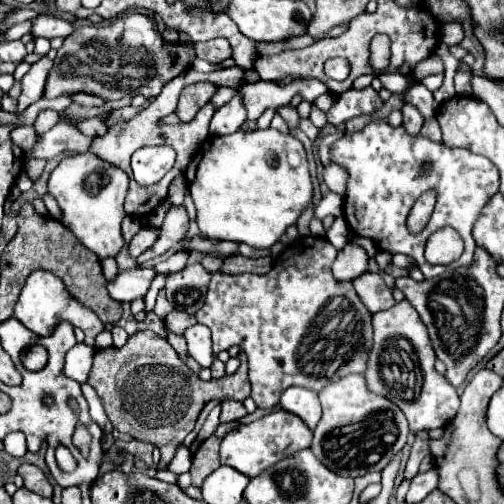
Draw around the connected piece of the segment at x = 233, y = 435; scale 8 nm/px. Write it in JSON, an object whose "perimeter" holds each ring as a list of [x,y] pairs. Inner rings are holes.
{"perimeter":[[[279,409],[271,415],[265,415],[259,421],[239,425],[233,431],[229,431],[223,437],[221,449],[219,449],[221,465],[229,465],[247,477],[255,477],[263,473],[267,467],[281,461],[285,455],[291,455],[291,451],[295,453],[295,451],[307,449],[311,445],[311,439],[313,439],[313,433],[309,431],[309,427],[305,427],[305,423],[297,415]]]}

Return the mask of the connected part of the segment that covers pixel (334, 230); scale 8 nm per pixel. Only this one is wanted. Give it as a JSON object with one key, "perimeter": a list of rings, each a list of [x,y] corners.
{"perimeter":[[[337,217],[335,223],[331,225],[331,229],[327,231],[327,239],[329,239],[329,241],[333,243],[333,247],[337,247],[337,249],[341,249],[345,243],[349,243],[351,237],[353,237],[353,233],[351,233],[351,229],[347,227],[347,223],[345,223],[343,217]]]}

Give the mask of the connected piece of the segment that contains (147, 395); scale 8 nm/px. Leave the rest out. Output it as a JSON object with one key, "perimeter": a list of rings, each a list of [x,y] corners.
{"perimeter":[[[153,331],[133,335],[125,347],[99,349],[93,359],[89,385],[99,391],[99,399],[115,429],[129,433],[133,439],[153,443],[161,451],[157,469],[167,469],[175,449],[193,431],[203,405],[211,399],[245,401],[251,393],[249,381],[223,379],[201,381],[175,353],[175,349]]]}

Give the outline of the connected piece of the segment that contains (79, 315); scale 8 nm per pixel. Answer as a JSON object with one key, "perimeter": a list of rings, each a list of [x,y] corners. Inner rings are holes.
{"perimeter":[[[33,271],[23,289],[21,289],[21,295],[19,295],[19,301],[15,305],[15,317],[33,333],[37,335],[51,335],[55,331],[55,327],[61,323],[61,321],[69,321],[73,327],[79,327],[83,333],[85,333],[85,343],[87,345],[95,345],[95,337],[105,329],[103,323],[99,321],[99,317],[87,309],[85,305],[81,305],[79,301],[75,301],[63,281],[59,277],[53,277],[49,271]]]}

